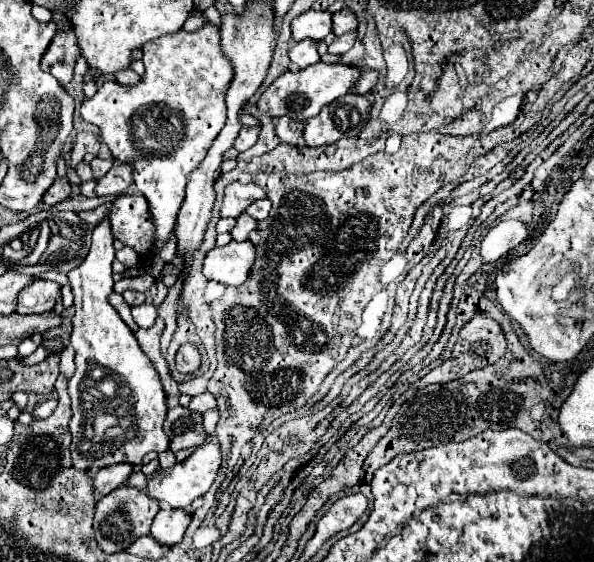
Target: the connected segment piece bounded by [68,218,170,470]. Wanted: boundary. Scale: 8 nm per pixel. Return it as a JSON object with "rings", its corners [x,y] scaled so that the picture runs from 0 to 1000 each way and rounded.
{"rings":[[[178,388],[155,413],[155,441],[145,463],[114,484],[128,548],[118,598],[118,612],[128,623],[128,662],[114,680],[125,733],[118,747],[118,801],[131,836],[175,833],[199,822],[236,826],[242,808],[286,797],[286,779],[273,762],[283,722],[269,669],[236,623],[222,587],[182,537],[182,527],[192,520],[189,431],[192,420]]]}

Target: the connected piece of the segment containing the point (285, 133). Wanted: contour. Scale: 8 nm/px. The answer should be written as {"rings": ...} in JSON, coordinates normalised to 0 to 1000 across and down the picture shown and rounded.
{"rings":[[[475,206],[475,210],[465,214],[465,242],[478,256],[502,260],[502,253],[508,246],[508,235],[512,235],[512,217],[502,217],[488,206]]]}

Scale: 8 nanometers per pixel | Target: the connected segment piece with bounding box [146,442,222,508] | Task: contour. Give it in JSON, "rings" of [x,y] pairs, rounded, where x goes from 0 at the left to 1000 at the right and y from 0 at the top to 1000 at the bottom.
{"rings":[[[347,786],[347,790],[333,794],[330,804],[327,804],[320,815],[313,815],[310,822],[300,822],[300,826],[293,826],[293,829],[283,833],[283,836],[263,840],[263,843],[253,851],[253,858],[249,858],[246,879],[253,879],[253,886],[259,886],[259,890],[269,890],[273,897],[279,893],[279,897],[290,900],[290,904],[313,904],[313,900],[320,900],[330,886],[343,883],[343,879],[354,872],[354,865],[357,865],[357,858],[360,858],[360,851],[364,851],[364,843],[367,843],[370,826],[374,826],[370,790],[367,790],[367,786]]]}

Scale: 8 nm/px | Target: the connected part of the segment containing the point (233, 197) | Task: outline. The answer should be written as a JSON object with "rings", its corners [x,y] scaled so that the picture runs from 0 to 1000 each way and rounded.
{"rings":[[[391,324],[387,331],[380,331],[377,342],[377,363],[370,370],[370,384],[391,384],[401,388],[401,381],[407,381],[424,359],[448,352],[448,342],[441,342],[438,331],[431,331],[428,324]]]}

